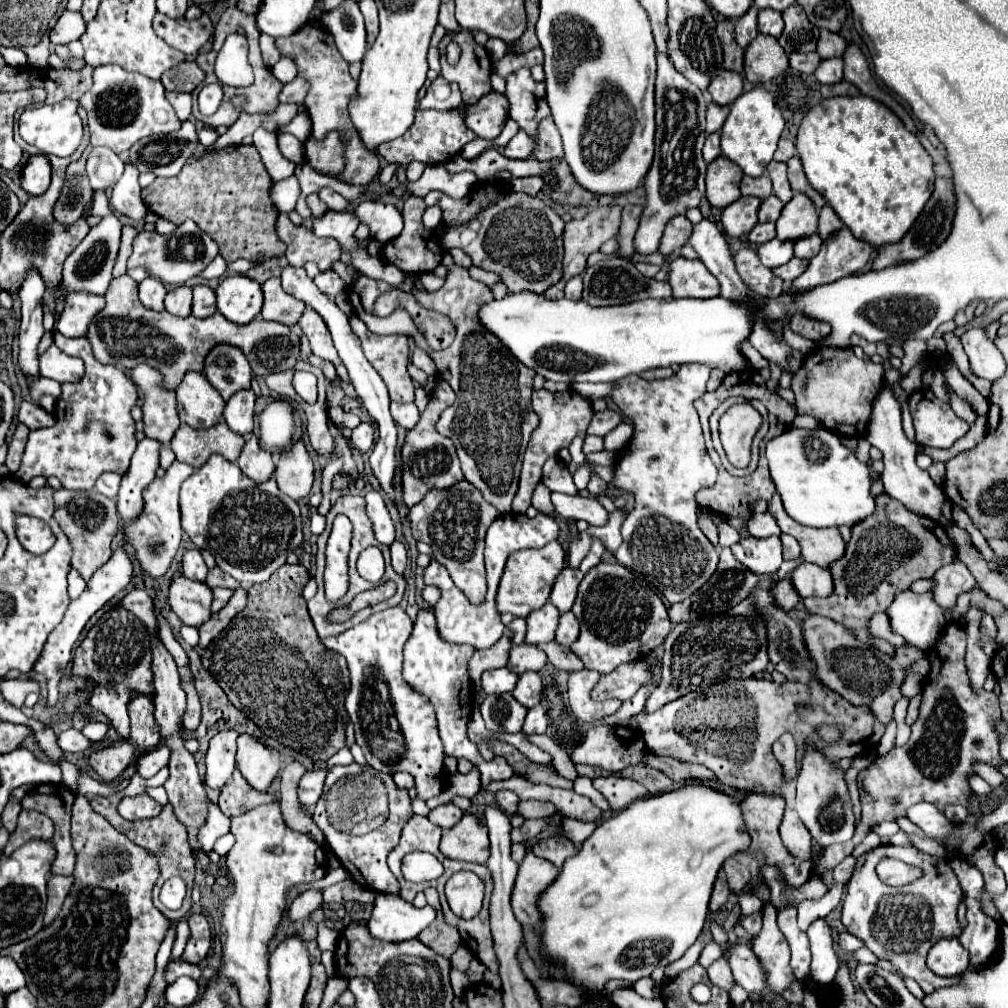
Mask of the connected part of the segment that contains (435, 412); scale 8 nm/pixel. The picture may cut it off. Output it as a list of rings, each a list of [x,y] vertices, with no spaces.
[[[438,380],[434,396],[430,398],[426,410],[422,412],[420,422],[412,430],[408,430],[408,434],[406,434],[406,440],[402,444],[402,452],[400,454],[402,454],[402,460],[406,460],[404,466],[402,466],[402,498],[404,498],[404,504],[408,508],[418,504],[430,490],[434,490],[434,488],[442,488],[442,490],[450,488],[450,486],[454,486],[456,482],[460,482],[464,478],[462,470],[460,470],[460,460],[456,456],[454,442],[450,438],[440,436],[434,430],[434,422],[438,420],[440,412],[446,406],[450,406],[454,400],[456,400],[456,394],[450,388],[450,384],[446,380]]]

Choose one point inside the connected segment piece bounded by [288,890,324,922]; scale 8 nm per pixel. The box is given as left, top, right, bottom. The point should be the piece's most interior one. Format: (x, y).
(311, 900)

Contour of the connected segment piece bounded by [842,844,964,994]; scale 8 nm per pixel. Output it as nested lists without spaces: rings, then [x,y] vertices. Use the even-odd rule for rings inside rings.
[[[878,846],[856,860],[842,904],[842,924],[850,934],[860,938],[866,948],[872,948],[872,952],[878,952],[880,958],[886,958],[894,968],[898,968],[902,976],[916,980],[924,994],[934,994],[940,988],[950,988],[960,982],[960,976],[936,976],[926,966],[926,956],[938,940],[960,938],[962,926],[956,912],[962,896],[962,888],[946,860],[922,854],[914,846]],[[884,858],[898,858],[906,864],[920,866],[922,876],[906,886],[886,886],[876,874],[876,864]]]

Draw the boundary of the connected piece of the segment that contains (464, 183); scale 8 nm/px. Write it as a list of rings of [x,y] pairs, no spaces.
[[[430,164],[426,166],[422,178],[415,182],[406,182],[410,195],[424,198],[428,192],[438,190],[462,200],[468,196],[472,186],[476,184],[474,172],[448,172],[443,164]]]

